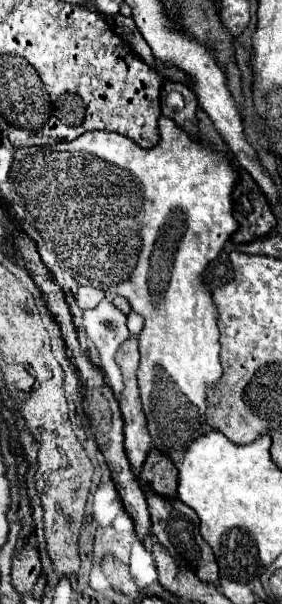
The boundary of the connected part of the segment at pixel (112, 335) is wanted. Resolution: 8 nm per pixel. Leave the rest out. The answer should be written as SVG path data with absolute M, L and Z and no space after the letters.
M102 299L94 309L84 311L84 329L98 347L100 363L108 377L108 385L114 389L116 399L120 399L122 371L114 363L114 353L130 337L130 331L126 327L126 315L110 299Z

